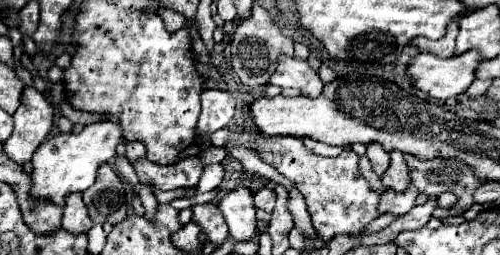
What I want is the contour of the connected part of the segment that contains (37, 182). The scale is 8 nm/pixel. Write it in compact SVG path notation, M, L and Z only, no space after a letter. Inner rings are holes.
M99 121L87 125L81 133L61 133L41 143L35 151L33 163L33 189L31 195L37 199L49 199L53 203L63 205L65 195L81 193L95 183L95 175L99 165L107 163L115 157L117 145L123 143L121 123L115 121Z

